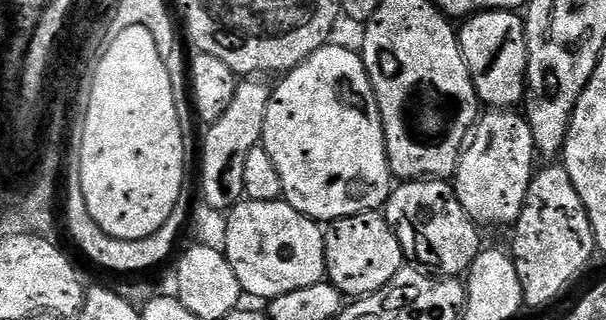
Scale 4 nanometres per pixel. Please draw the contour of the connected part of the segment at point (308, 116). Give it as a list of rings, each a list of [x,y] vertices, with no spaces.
[[[329,43],[279,78],[266,107],[262,144],[282,179],[283,200],[317,223],[379,210],[394,188],[376,96],[359,52]]]

